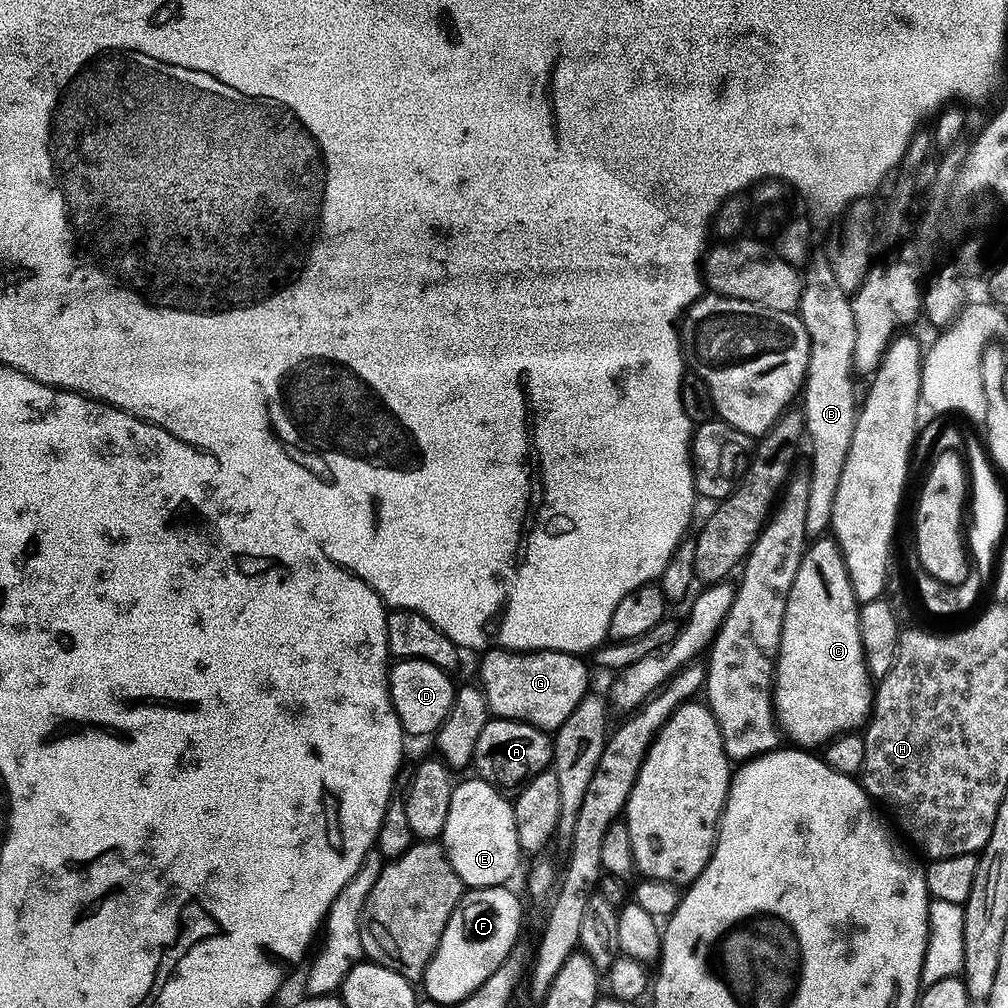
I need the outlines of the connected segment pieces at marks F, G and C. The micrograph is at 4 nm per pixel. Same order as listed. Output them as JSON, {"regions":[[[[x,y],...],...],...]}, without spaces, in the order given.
{"regions":[[[[505,886],[503,888],[478,888],[469,891],[461,900],[458,910],[454,910],[454,914],[450,918],[450,926],[446,926],[446,934],[442,934],[442,942],[438,946],[438,950],[434,954],[434,958],[430,962],[430,966],[426,970],[422,981],[422,987],[424,987],[423,995],[427,999],[432,1000],[438,1006],[444,1006],[444,1004],[456,1004],[456,1006],[463,1005],[466,998],[470,998],[474,993],[482,986],[486,986],[486,982],[500,969],[503,964],[508,961],[509,956],[513,955],[517,951],[516,943],[520,940],[520,931],[524,928],[524,908],[520,905],[520,900],[511,892],[511,887]]],[[[488,650],[480,664],[479,687],[497,720],[513,720],[549,734],[566,726],[566,718],[590,694],[588,668],[579,655],[570,652],[509,652]]],[[[817,539],[805,552],[798,578],[794,578],[794,590],[790,590],[786,622],[782,626],[780,656],[776,659],[776,723],[781,733],[787,739],[789,736],[793,740],[789,741],[797,749],[823,749],[836,737],[863,729],[872,715],[874,680],[868,671],[868,660],[864,656],[860,610],[861,605],[856,599],[850,576],[844,566],[844,556],[835,539]]]]}

